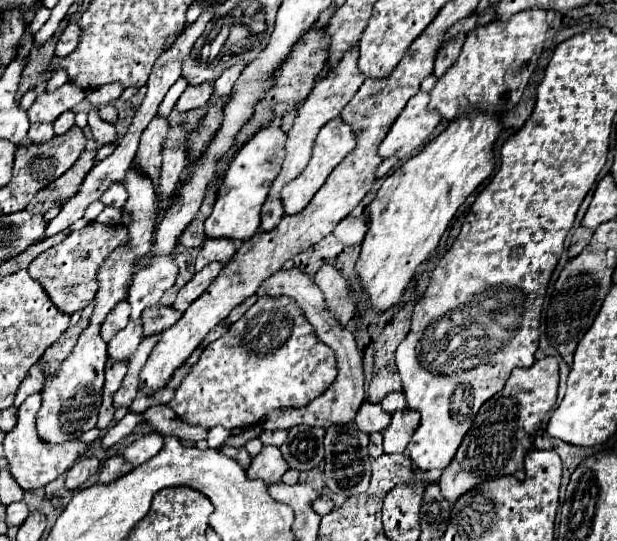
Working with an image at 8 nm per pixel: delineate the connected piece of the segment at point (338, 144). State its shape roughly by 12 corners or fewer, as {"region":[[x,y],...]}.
{"region":[[341,119],[325,123],[303,173],[281,191],[285,215],[301,213],[355,147]]}

